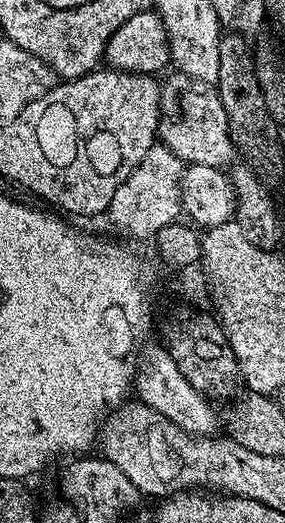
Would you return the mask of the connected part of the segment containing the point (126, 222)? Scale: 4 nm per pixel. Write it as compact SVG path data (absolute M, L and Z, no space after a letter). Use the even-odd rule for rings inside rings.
M157 144L142 156L142 164L118 184L118 192L114 192L114 200L110 200L106 214L112 217L112 222L124 234L132 238L155 239L160 228L177 221L181 217L180 204L180 173L184 171L185 163L180 161L170 148Z

